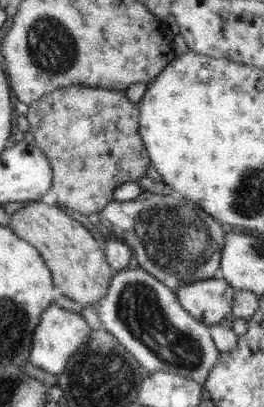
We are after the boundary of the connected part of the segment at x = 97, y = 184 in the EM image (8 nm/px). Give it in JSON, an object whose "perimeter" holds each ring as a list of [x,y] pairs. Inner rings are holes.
{"perimeter":[[[83,85],[53,89],[28,105],[26,117],[35,144],[47,158],[52,170],[51,189],[57,193],[58,204],[62,203],[85,216],[100,214],[100,210],[113,201],[113,190],[117,186],[147,177],[151,159],[139,133],[139,105],[131,102],[124,91]]]}

